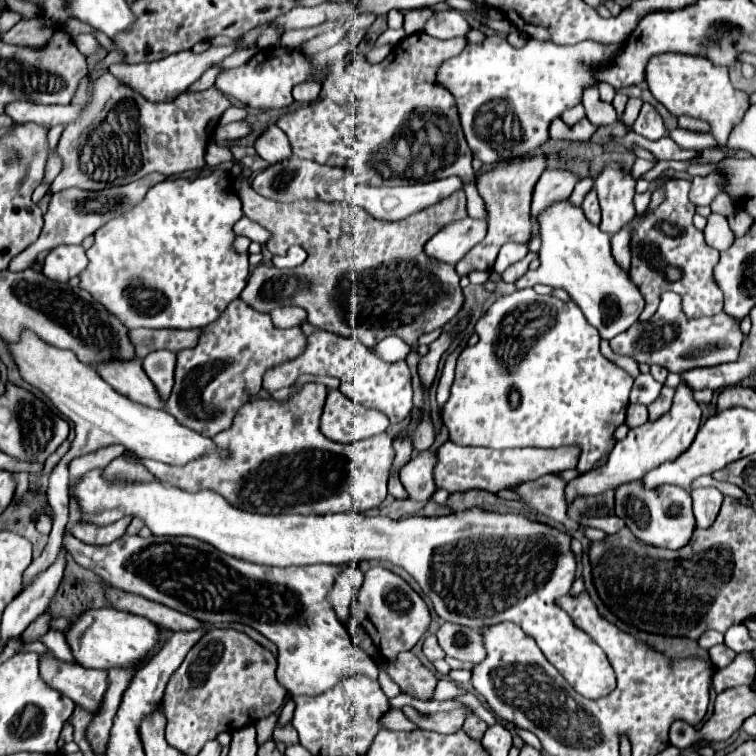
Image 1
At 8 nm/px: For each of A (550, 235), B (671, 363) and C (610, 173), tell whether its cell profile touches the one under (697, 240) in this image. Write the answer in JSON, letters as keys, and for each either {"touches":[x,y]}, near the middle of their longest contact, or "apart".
{"A":{"touches":[639,292]},"B":{"touches":[681,306]},"C":{"touches":[631,219]}}

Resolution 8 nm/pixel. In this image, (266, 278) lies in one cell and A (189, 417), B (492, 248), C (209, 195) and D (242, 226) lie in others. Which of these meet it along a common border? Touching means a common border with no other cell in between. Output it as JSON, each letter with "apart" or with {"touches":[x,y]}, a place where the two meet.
{"A":{"touches":[251,306]},"B":{"touches":[456,271]},"C":{"touches":[237,196]},"D":{"touches":[260,225]}}

